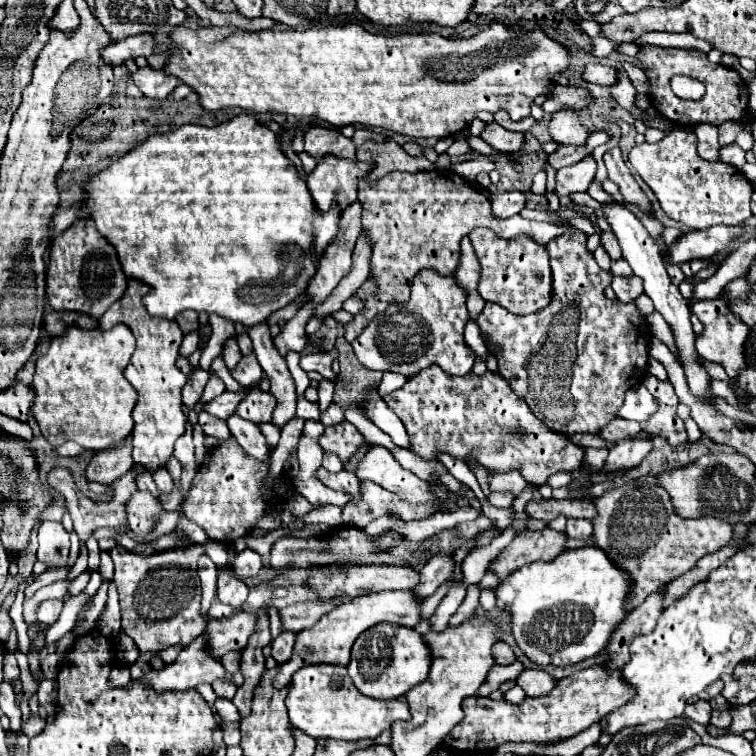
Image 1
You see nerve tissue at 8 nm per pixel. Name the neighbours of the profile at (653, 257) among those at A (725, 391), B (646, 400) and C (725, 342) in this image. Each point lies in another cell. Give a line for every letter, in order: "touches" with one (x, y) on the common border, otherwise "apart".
A: touches (709, 389)
B: apart
C: touches (694, 348)

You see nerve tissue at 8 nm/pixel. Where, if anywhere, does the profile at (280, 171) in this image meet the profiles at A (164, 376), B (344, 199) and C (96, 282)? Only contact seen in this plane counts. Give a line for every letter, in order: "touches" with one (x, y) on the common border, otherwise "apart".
A: touches (144, 294)
B: touches (314, 204)
C: touches (106, 243)

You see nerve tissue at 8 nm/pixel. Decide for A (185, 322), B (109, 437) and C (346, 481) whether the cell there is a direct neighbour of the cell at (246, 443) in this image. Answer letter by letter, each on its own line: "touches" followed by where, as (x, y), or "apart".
A: apart
B: apart
C: apart

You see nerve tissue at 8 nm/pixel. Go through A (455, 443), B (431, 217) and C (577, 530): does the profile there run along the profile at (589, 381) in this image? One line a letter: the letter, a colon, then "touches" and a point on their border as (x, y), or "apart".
A: touches (531, 410)
B: touches (561, 235)
C: apart

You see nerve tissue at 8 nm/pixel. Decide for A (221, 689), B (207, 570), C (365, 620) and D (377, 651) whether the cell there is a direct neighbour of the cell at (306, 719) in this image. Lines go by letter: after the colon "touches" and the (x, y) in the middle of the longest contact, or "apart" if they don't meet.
A: apart
B: apart
C: touches (314, 664)
D: touches (364, 694)

